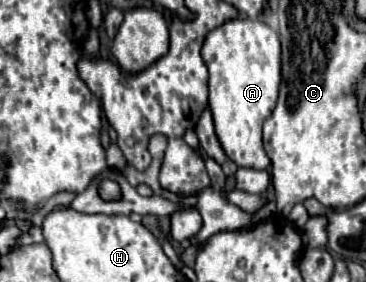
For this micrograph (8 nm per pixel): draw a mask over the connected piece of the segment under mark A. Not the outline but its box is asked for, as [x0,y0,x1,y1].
[202,20,282,170]

